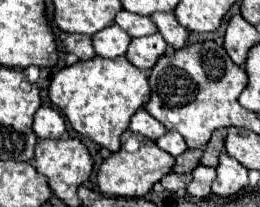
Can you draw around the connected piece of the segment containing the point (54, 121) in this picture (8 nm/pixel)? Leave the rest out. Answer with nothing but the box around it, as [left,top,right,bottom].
[33,106,65,138]

